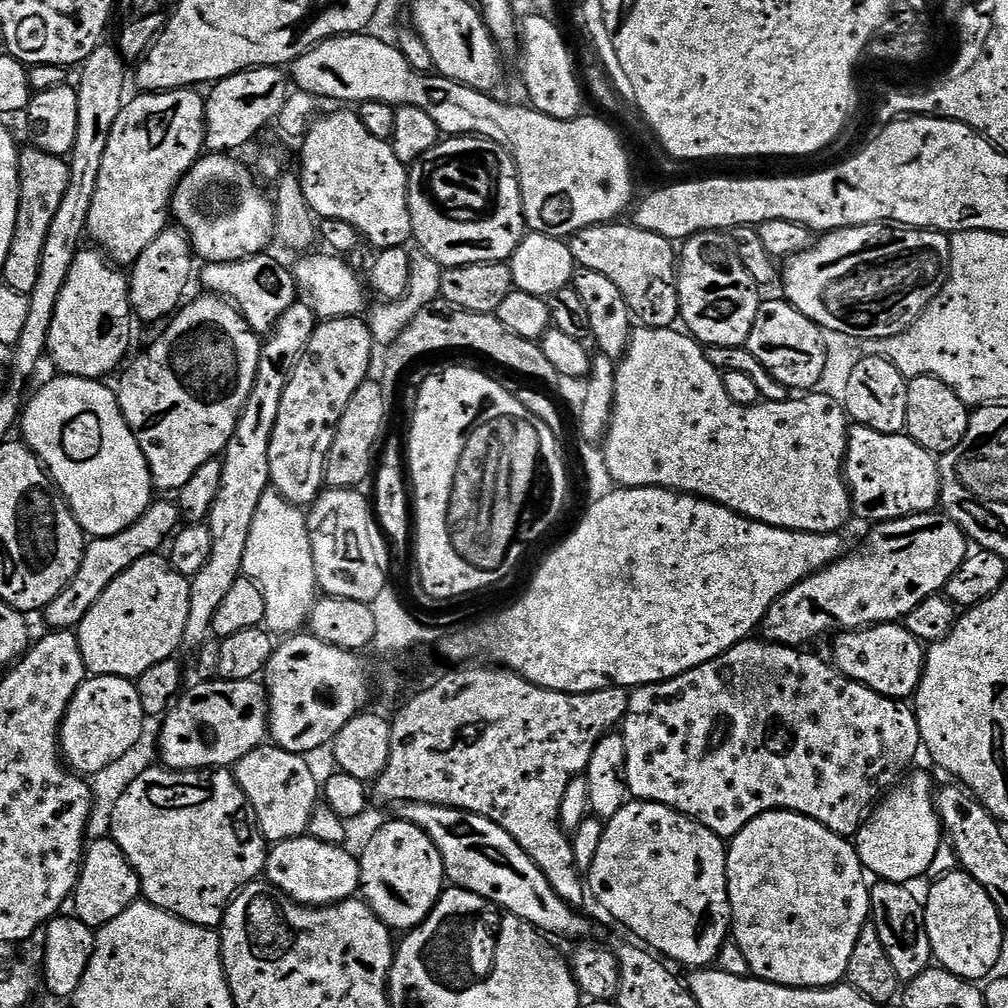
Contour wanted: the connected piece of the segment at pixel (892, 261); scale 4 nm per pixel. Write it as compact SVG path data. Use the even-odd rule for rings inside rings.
M891 223L863 224L823 233L820 240L787 257L782 264L783 299L806 318L819 324L825 333L853 336L853 341L877 340L902 334L930 306L948 279L952 245L945 233L927 228L905 228Z

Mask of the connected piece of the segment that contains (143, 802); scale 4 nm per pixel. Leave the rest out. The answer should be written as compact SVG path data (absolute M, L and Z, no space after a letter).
M157 766L157 768L148 768L145 772L140 772L128 784L128 789L117 798L116 804L111 805L112 810L112 827L110 829L110 839L122 850L122 854L126 854L126 858L130 862L130 866L134 866L134 870L140 879L140 895L149 904L153 904L155 908L166 910L170 915L182 918L186 922L190 922L194 926L202 926L213 930L219 929L224 922L224 915L229 904L232 903L236 893L240 889L245 888L247 884L253 883L257 879L256 876L265 871L268 863L269 841L264 839L260 833L258 826L258 818L254 814L254 810L250 806L250 802L246 798L246 794L238 786L235 775L228 768L217 768L215 770L189 770L187 772L178 772L174 768L165 768Z

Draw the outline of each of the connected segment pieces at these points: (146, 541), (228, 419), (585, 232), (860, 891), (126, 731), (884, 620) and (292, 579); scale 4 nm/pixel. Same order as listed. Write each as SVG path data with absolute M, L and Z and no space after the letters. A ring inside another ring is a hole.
M157 499L148 507L146 514L142 514L142 518L138 518L138 522L134 522L126 530L113 536L89 539L82 562L78 566L78 574L74 574L72 581L62 590L62 594L58 594L58 598L54 598L54 602L42 609L42 617L49 624L47 627L54 632L79 629L82 618L86 618L90 606L94 606L94 602L102 598L106 586L110 586L110 582L114 582L114 578L118 578L118 574L125 572L134 562L159 553L160 547L169 543L180 523L179 507L175 503L167 504L166 501Z
M204 295L208 296L189 299L163 325L164 333L132 365L129 363L123 369L124 377L118 387L120 409L140 443L152 472L153 485L159 491L161 488L172 494L179 493L180 488L194 478L198 466L206 466L206 462L217 459L227 448L236 429L236 420L254 386L260 361L261 337L252 331L239 308L223 295Z
M631 222L620 223L591 224L575 232L567 241L572 259L580 268L598 270L598 274L610 278L622 290L628 311L643 327L673 327L680 320L680 295L676 289L678 252L673 241L650 234L650 230L642 230Z
M777 810L751 820L737 836L731 837L726 851L732 907L730 936L746 954L749 973L757 980L787 988L839 985L847 977L850 954L854 954L858 938L866 931L872 910L870 880L855 843L808 816Z
M92 676L76 691L60 727L60 750L69 768L77 774L104 772L116 764L144 736L146 717L138 690L123 676Z
M933 510L923 512L917 516L903 516L897 520L882 520L871 525L872 528L868 532L868 537L864 540L861 548L856 548L852 553L841 555L840 559L835 560L833 564L815 572L813 576L808 576L802 582L798 582L793 588L781 594L770 606L770 610L764 615L764 623L762 625L763 639L774 644L786 644L789 646L803 645L803 640L812 640L815 636L820 636L824 632L827 624L837 624L840 630L855 630L857 628L869 628L872 624L891 624L893 622L903 621L905 616L910 614L910 610L914 610L914 606L918 606L918 602L922 602L926 598L943 593L944 587L950 582L953 574L960 569L962 562L970 554L970 541L964 535L964 531L953 522L950 517L941 514L939 511Z
M275 490L264 492L255 511L243 568L243 575L255 581L262 590L262 598L266 598L263 627L273 634L299 633L307 625L308 615L318 599L313 548L305 511L281 498Z

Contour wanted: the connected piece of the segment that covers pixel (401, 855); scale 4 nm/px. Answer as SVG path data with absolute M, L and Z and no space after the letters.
M393 818L384 824L368 840L364 853L358 856L360 866L360 889L365 904L369 904L379 920L389 928L411 930L418 927L434 910L446 887L446 877L442 866L442 854L438 854L438 846L421 828L399 818Z

